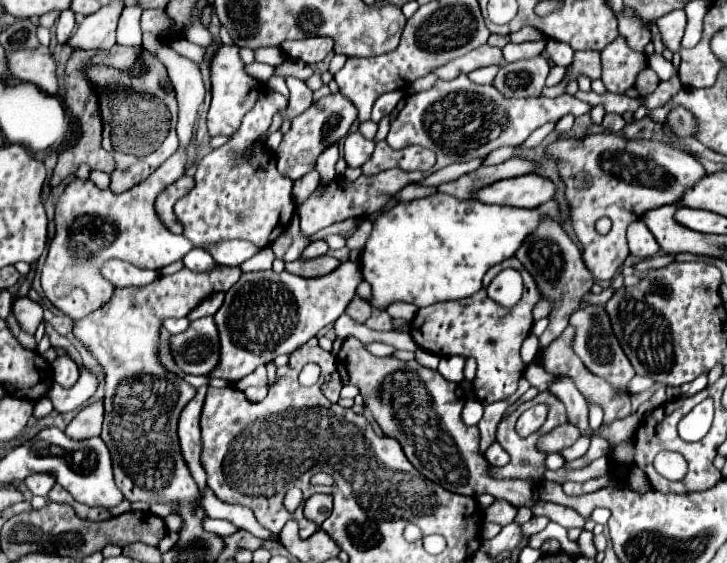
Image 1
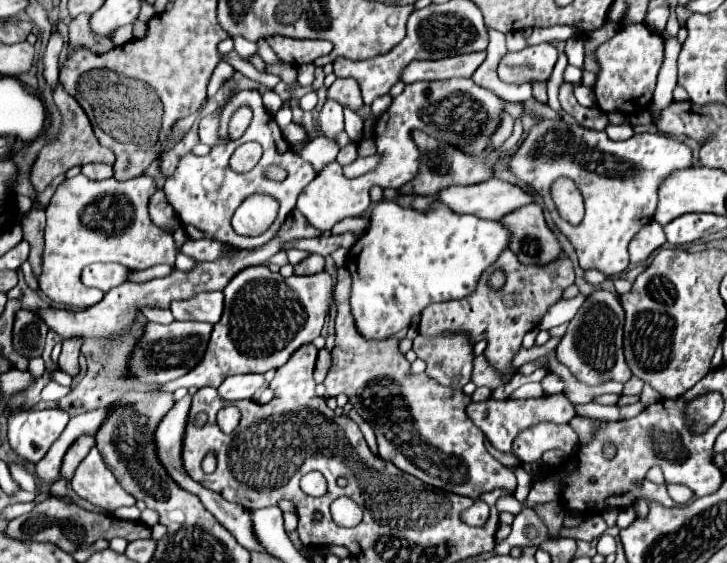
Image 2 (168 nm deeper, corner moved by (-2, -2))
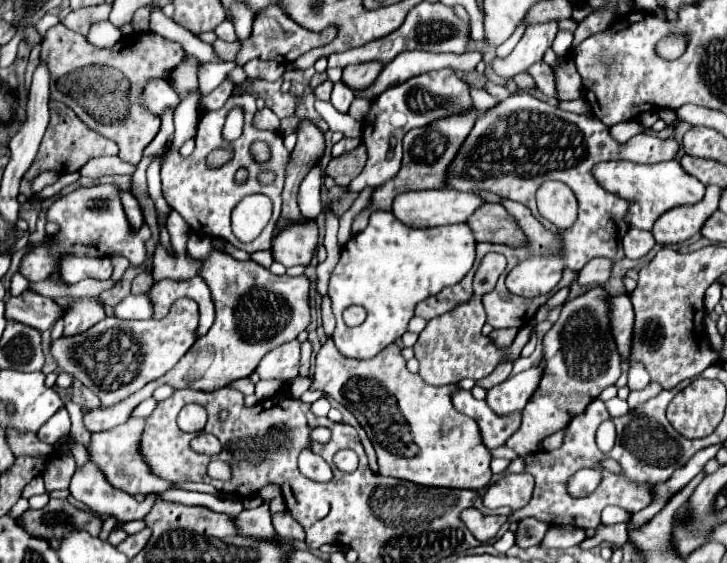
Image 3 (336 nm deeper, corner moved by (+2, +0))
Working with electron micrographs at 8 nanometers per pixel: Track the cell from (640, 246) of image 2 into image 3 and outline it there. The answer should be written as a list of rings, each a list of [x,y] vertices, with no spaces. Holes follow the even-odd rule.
[[[630,228],[622,240],[622,248],[624,248],[624,256],[630,260],[638,260],[642,256],[646,256],[652,248],[654,248],[654,238],[652,232],[646,230],[636,230]]]

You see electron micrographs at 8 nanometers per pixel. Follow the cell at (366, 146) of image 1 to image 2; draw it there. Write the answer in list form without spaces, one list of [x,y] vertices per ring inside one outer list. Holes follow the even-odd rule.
[[[344,110],[344,122],[346,122],[346,134],[350,136],[350,142],[352,144],[360,144],[362,142],[362,130],[364,130],[364,124],[362,124],[362,118],[352,112],[352,110]]]

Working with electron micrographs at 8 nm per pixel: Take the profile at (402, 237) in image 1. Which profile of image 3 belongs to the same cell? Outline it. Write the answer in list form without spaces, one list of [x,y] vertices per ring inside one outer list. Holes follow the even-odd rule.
[[[374,212],[370,216],[366,230],[362,230],[358,236],[352,236],[344,244],[340,260],[330,274],[328,296],[332,302],[332,312],[336,316],[336,328],[332,334],[336,348],[346,358],[366,360],[376,356],[378,352],[382,352],[384,346],[396,342],[408,330],[408,322],[414,316],[414,308],[418,302],[438,294],[446,286],[458,284],[466,276],[466,272],[472,268],[474,256],[476,256],[476,240],[472,236],[472,230],[466,224],[436,226],[436,228],[408,228],[402,222],[398,222],[392,216],[392,212]],[[352,304],[358,304],[366,310],[366,320],[354,328],[346,326],[342,320],[344,308]]]

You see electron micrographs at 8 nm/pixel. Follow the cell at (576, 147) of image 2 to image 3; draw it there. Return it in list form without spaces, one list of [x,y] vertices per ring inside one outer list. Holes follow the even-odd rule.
[[[516,92],[504,100],[500,100],[494,108],[486,110],[484,114],[478,116],[472,132],[468,134],[468,138],[464,140],[460,152],[456,154],[456,160],[452,160],[452,164],[448,166],[448,180],[444,180],[444,188],[452,188],[452,190],[462,190],[462,192],[492,192],[498,194],[500,198],[508,198],[514,202],[520,202],[524,206],[528,206],[534,214],[534,218],[546,228],[546,230],[554,230],[554,224],[544,220],[538,210],[536,210],[536,190],[542,182],[546,180],[560,180],[566,186],[570,186],[570,190],[574,192],[576,200],[578,200],[578,220],[562,234],[562,248],[558,251],[557,256],[530,256],[526,260],[522,260],[518,266],[514,266],[510,270],[510,274],[506,276],[506,288],[518,296],[542,296],[548,294],[562,278],[563,271],[568,268],[570,270],[582,270],[582,266],[596,258],[596,256],[606,256],[612,260],[620,260],[624,258],[624,250],[618,244],[620,238],[628,232],[628,224],[624,222],[624,214],[628,210],[628,202],[618,198],[616,194],[606,194],[606,190],[594,180],[594,176],[590,174],[592,166],[598,162],[608,162],[608,160],[630,160],[636,164],[656,164],[656,162],[666,162],[666,160],[674,160],[678,154],[680,144],[676,144],[674,140],[660,140],[656,136],[650,136],[646,132],[632,136],[626,144],[618,144],[612,136],[608,126],[604,126],[598,118],[594,118],[592,114],[572,114],[572,112],[564,112],[560,108],[556,108],[554,104],[542,102],[536,96],[532,96],[530,92]]]

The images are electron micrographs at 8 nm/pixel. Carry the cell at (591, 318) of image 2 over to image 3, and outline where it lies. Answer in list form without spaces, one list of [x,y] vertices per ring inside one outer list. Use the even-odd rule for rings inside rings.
[[[596,286],[586,294],[564,302],[560,318],[546,332],[542,340],[542,360],[546,362],[542,380],[522,412],[522,426],[506,442],[518,456],[534,454],[546,436],[566,428],[604,388],[616,384],[620,378],[622,358],[608,328],[606,296],[608,292],[602,286]]]

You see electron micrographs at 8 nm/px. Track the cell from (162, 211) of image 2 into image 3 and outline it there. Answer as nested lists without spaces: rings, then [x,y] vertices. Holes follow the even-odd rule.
[[[122,192],[120,200],[124,204],[124,212],[126,212],[132,228],[140,228],[140,224],[144,224],[144,216],[142,216],[142,210],[138,206],[138,200],[130,192]]]

